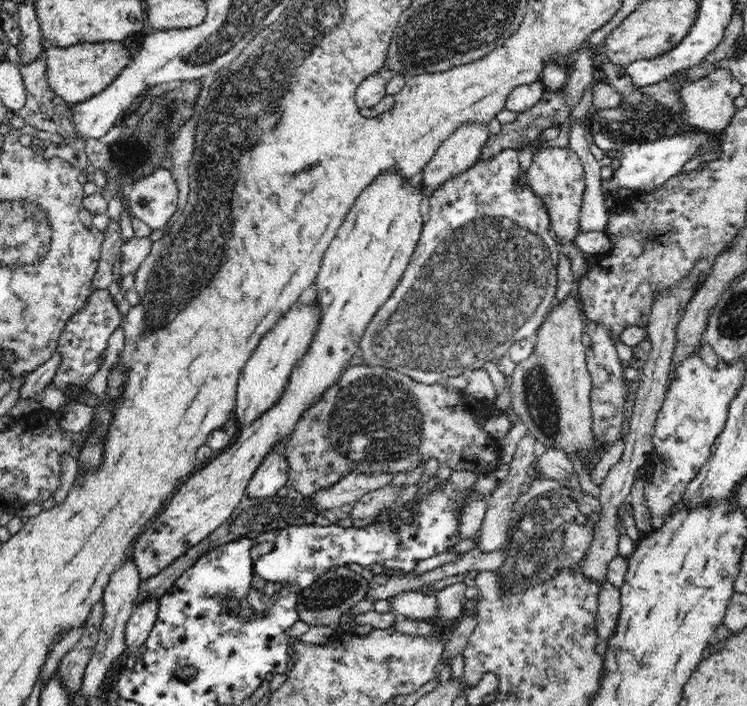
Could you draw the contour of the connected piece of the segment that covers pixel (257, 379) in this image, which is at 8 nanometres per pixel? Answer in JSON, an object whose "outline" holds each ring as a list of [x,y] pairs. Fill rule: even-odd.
{"outline":[[[314,301],[306,304],[298,302],[291,306],[288,314],[284,315],[275,328],[259,342],[252,358],[248,359],[248,364],[241,372],[237,386],[233,418],[240,428],[255,422],[280,400],[292,370],[303,358],[308,342],[312,342],[312,334],[316,332],[318,320],[320,320],[320,311],[318,305],[314,305]]]}

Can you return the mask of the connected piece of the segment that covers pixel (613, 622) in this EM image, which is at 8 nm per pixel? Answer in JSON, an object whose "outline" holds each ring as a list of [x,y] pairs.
{"outline":[[[607,580],[598,593],[598,610],[596,613],[596,628],[600,632],[600,639],[610,640],[617,629],[621,611],[621,592],[618,587]]]}

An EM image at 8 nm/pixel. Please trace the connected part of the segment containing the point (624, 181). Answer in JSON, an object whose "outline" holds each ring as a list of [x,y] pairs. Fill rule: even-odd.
{"outline":[[[697,129],[688,131],[684,134],[657,139],[647,143],[630,142],[618,144],[612,141],[601,132],[591,134],[591,138],[598,148],[603,152],[610,150],[621,150],[621,167],[615,170],[614,177],[609,181],[602,181],[603,190],[607,194],[618,190],[618,188],[630,188],[634,192],[648,192],[655,187],[664,184],[670,177],[682,172],[683,166],[695,157],[714,153],[723,149],[722,140],[715,134],[703,132]]]}

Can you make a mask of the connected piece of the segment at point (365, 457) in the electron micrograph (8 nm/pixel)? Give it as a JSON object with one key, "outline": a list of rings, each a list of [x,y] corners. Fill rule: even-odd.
{"outline":[[[369,365],[352,366],[342,374],[340,382],[336,382],[336,386],[332,386],[332,389],[324,394],[324,398],[322,398],[320,402],[316,402],[316,406],[310,407],[307,412],[304,413],[304,418],[298,422],[294,434],[282,444],[284,460],[288,461],[288,480],[286,480],[286,485],[296,489],[303,497],[310,497],[314,496],[314,494],[318,494],[320,490],[332,488],[331,486],[334,483],[342,480],[346,475],[350,474],[350,472],[363,472],[364,474],[370,474],[370,472],[395,472],[395,474],[398,475],[399,472],[412,470],[422,458],[423,460],[439,458],[440,462],[447,462],[454,470],[469,470],[471,473],[480,472],[480,474],[491,474],[499,464],[498,440],[490,437],[484,430],[481,430],[481,426],[479,426],[486,421],[485,418],[482,418],[480,411],[486,408],[488,404],[488,401],[475,399],[462,390],[445,387],[442,382],[426,385],[415,382],[410,376],[393,369],[388,369],[387,367]]]}

